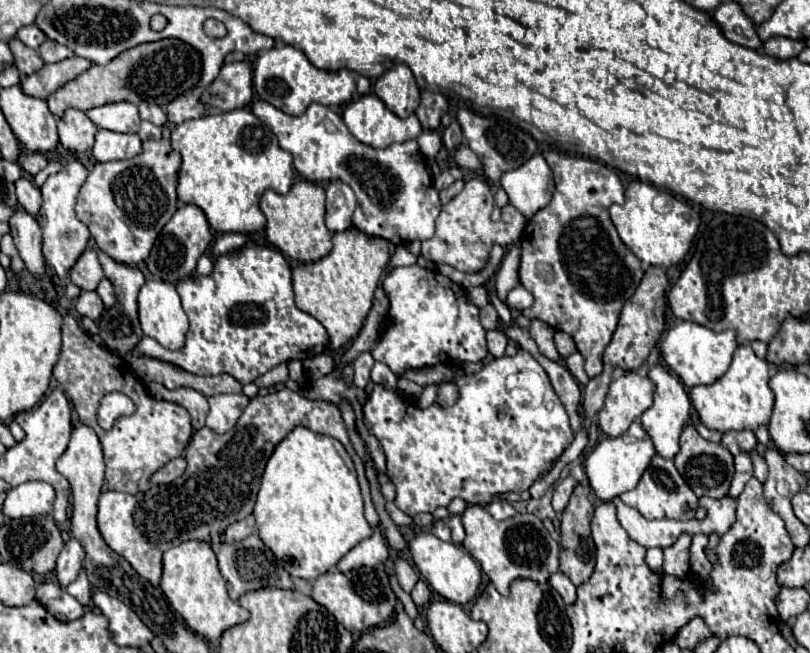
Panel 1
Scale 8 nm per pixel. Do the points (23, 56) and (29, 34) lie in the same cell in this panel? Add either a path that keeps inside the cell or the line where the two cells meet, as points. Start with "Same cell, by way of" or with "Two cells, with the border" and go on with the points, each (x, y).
Two cells, with the border (15, 38), (18, 38), (19, 42), (23, 43), (23, 46), (30, 47), (30, 49), (39, 50)

